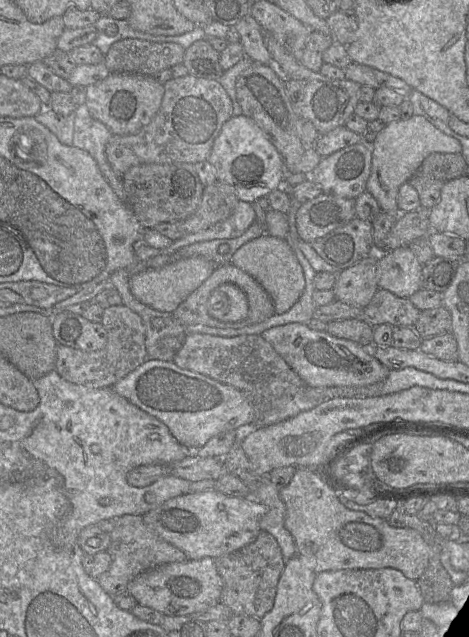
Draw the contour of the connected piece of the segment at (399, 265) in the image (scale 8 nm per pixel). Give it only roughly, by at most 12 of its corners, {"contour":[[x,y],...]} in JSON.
{"contour":[[409,246],[378,253],[378,287],[400,298],[421,289]]}

